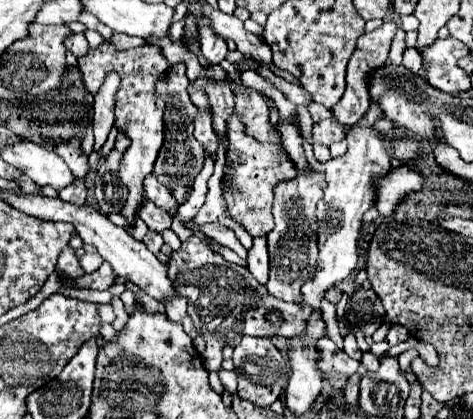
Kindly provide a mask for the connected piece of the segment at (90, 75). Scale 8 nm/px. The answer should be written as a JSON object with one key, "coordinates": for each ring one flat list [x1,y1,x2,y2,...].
{"coordinates":[[105,41,99,49,91,49,87,57,79,59,79,69,83,73,85,87,91,95,95,95,99,91,99,87,103,85,103,79,109,71,117,71,121,75,121,85,119,85,119,91,117,91,117,105,115,105,115,123,131,139,131,145,125,151,125,155,121,159,121,169,119,169,119,177,127,185,129,197,127,197,127,201,121,209,121,215,125,215,125,218,115,212,108,215,108,218,112,223,123,228,127,228,127,221,129,221,129,229,131,229,135,219,137,219,139,207,145,201,143,179,147,175,151,175,153,163,155,163,157,153,163,145,163,109,165,109,165,101,155,97,155,83,169,69,169,63,167,63,167,59,165,59,165,55,161,53,159,47,139,47,139,49,115,51]]}

